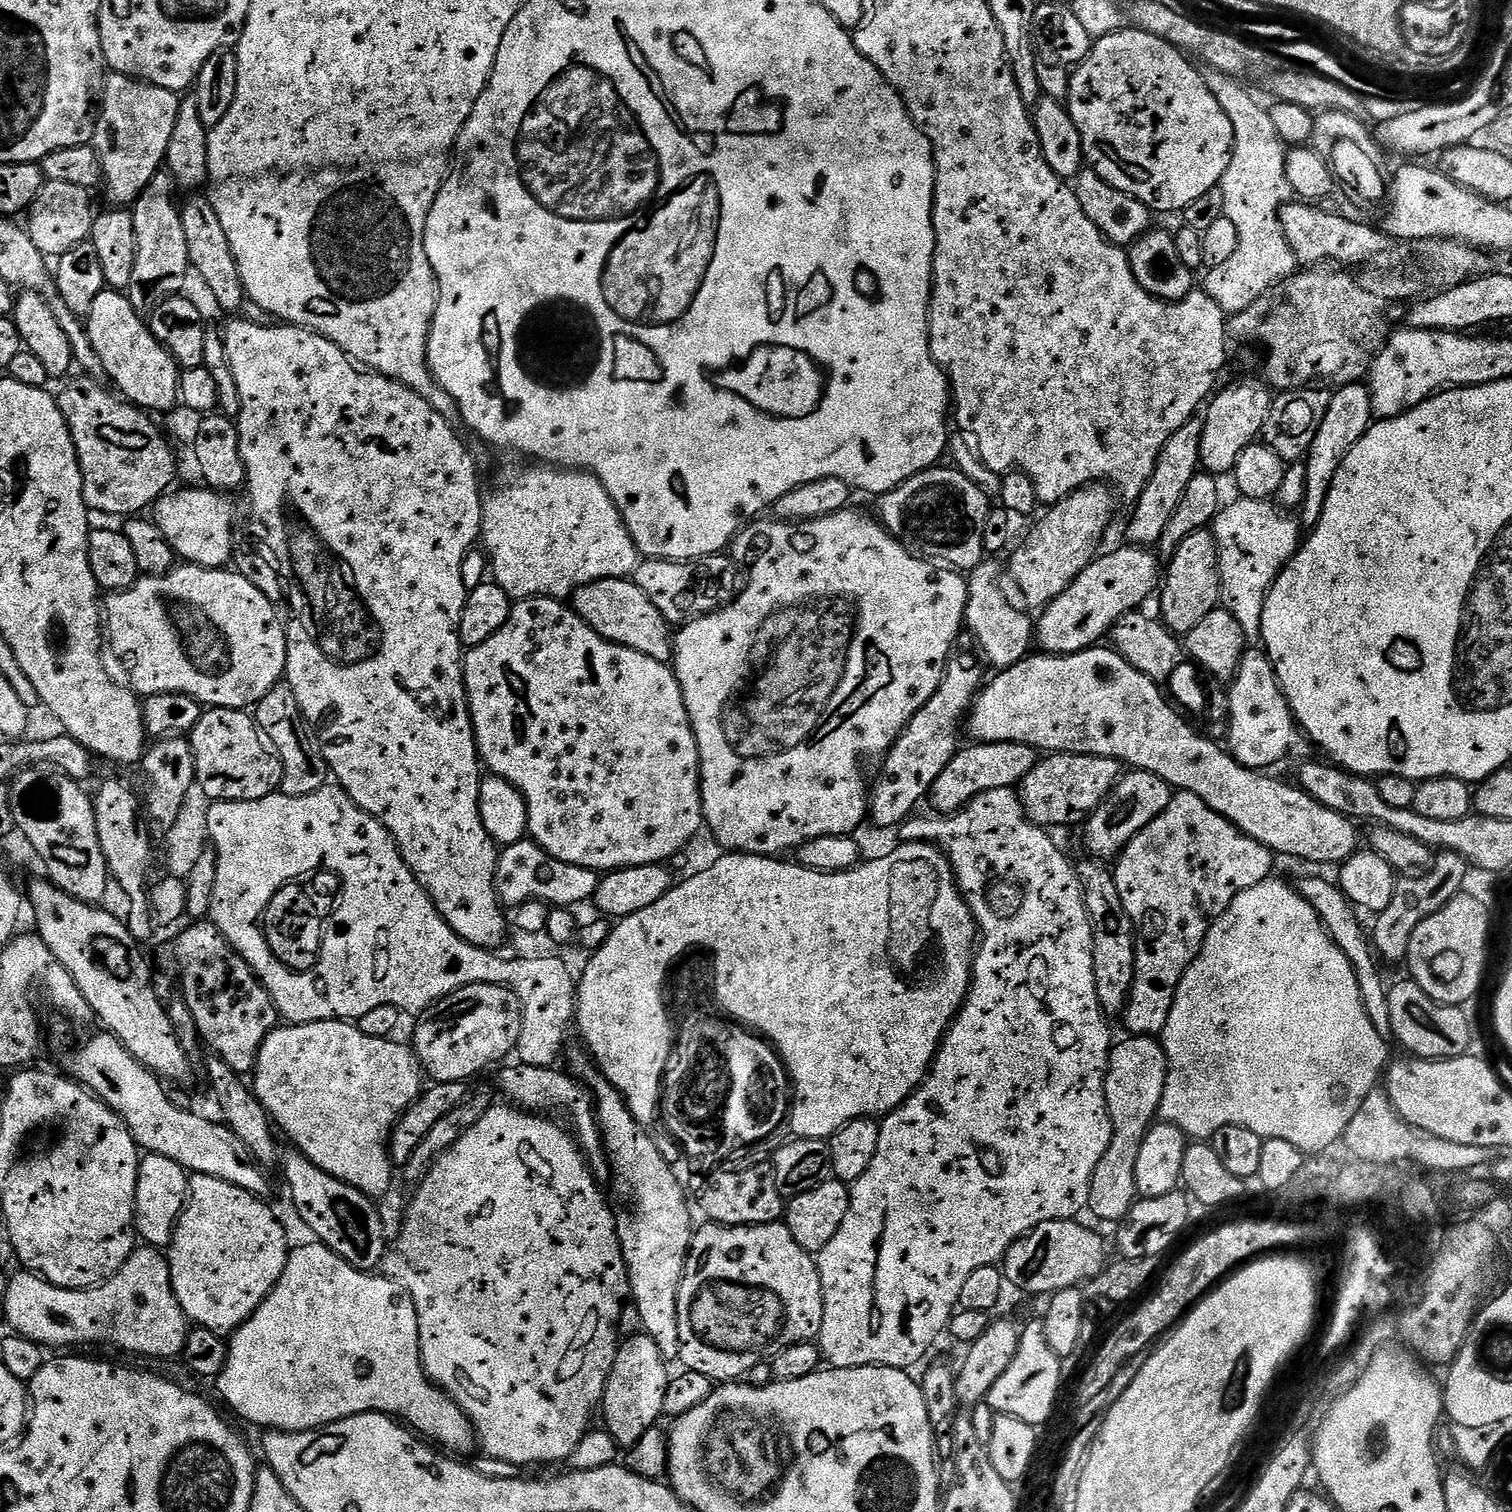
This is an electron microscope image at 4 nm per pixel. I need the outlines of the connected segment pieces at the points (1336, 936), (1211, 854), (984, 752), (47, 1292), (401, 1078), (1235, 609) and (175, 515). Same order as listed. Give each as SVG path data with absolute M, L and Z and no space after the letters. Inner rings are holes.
M1310 876L1302 879L1296 884L1296 889L1300 896L1306 898L1314 910L1318 913L1324 928L1330 933L1332 940L1339 949L1346 954L1347 960L1354 970L1358 983L1358 990L1362 997L1366 1014L1370 1015L1370 1020L1374 1024L1374 1030L1378 1031L1378 1036L1391 1041L1393 1039L1392 1027L1390 1026L1390 1010L1387 985L1384 984L1382 976L1378 970L1379 963L1372 953L1372 947L1366 930L1362 928L1355 907L1345 898L1345 894L1337 883L1332 883L1324 878Z
M1177 791L1169 805L1156 818L1150 821L1144 829L1134 834L1128 844L1121 849L1119 855L1114 860L1118 894L1122 898L1122 906L1126 906L1126 914L1130 914L1130 922L1134 926L1134 934L1136 935L1134 982L1128 995L1128 1005L1122 1013L1122 1021L1124 1020L1125 1026L1129 1028L1129 1033L1132 1036L1150 1036L1156 1038L1163 1033L1166 1026L1166 1018L1170 1018L1170 1006L1174 1006L1174 994L1178 990L1178 982L1182 982L1182 974L1190 966L1190 962L1194 962L1194 958L1202 950L1202 942L1206 938L1210 926L1228 909L1230 902L1234 902L1234 898L1238 894L1242 894L1242 890L1250 890L1250 886L1258 886L1258 882L1269 879L1273 875L1272 860L1274 861L1274 853L1266 846L1262 846L1262 842L1254 842L1254 838L1242 834L1242 830L1238 830L1238 826L1234 826L1229 820L1222 818L1222 814L1210 810L1210 806L1206 806L1206 802L1202 802L1202 798L1198 798L1198 794L1182 791Z
M998 742L997 744L969 743L957 751L956 756L938 774L930 793L930 801L937 813L951 814L959 812L978 794L984 794L986 790L998 790L999 788L1015 789L1026 774L1036 765L1038 759L1037 749L1019 744L1018 742Z
M151 1246L137 1247L110 1279L94 1288L59 1288L34 1272L20 1270L16 1277L13 1275L9 1279L2 1316L8 1319L8 1324L12 1327L9 1329L15 1335L33 1340L35 1344L48 1350L76 1350L79 1349L76 1348L79 1344L105 1344L108 1348L121 1348L124 1352L149 1356L152 1360L179 1357L190 1331L190 1321L172 1289L167 1255L161 1249Z
M323 1020L322 1022L310 1022L309 1024L293 1024L291 1026L277 1026L273 1032L269 1032L268 1037L262 1042L256 1058L254 1075L250 1080L251 1087L257 1099L260 1100L261 1106L265 1108L271 1117L271 1123L277 1129L281 1128L286 1135L292 1139L291 1143L318 1170L362 1190L366 1195L373 1198L380 1198L380 1195L387 1190L392 1184L392 1171L394 1165L390 1155L390 1137L395 1129L396 1123L400 1120L400 1115L419 1098L422 1091L420 1076L422 1080L422 1069L420 1062L416 1058L416 1053L407 1043L399 1044L395 1038L384 1039L382 1037L370 1037L364 1034L355 1023L346 1020Z
M1236 498L1233 504L1225 503L1217 512L1210 531L1216 538L1223 607L1238 618L1245 637L1259 637L1268 592L1280 571L1296 555L1302 543L1302 525L1295 515L1278 510L1272 500Z
M207 486L200 488L184 488L181 492L169 491L160 497L154 505L154 522L158 530L162 530L164 540L175 550L181 561L197 564L200 568L223 569L224 564L232 556L232 512L228 509L227 495L221 494Z

